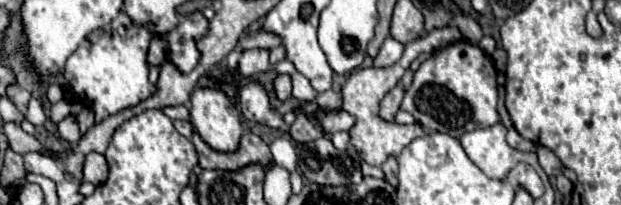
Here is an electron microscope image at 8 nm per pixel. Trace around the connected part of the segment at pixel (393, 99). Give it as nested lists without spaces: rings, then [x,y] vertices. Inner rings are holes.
[[[408,70],[408,72],[402,76],[402,80],[384,96],[384,100],[380,102],[380,118],[384,118],[384,120],[394,120],[394,114],[398,112],[400,102],[402,102],[402,98],[404,98],[404,92],[406,92],[406,90],[410,88],[410,84],[412,84],[412,76],[414,76],[414,72]]]

